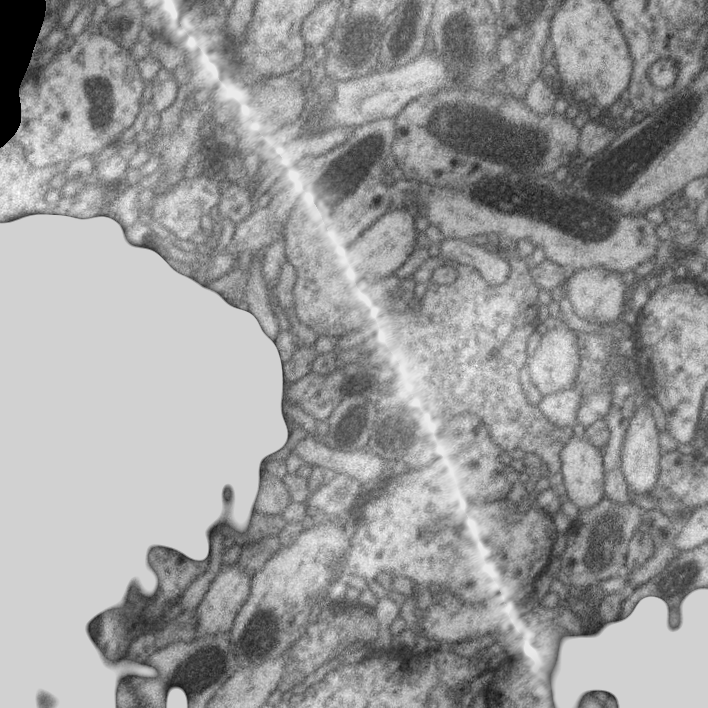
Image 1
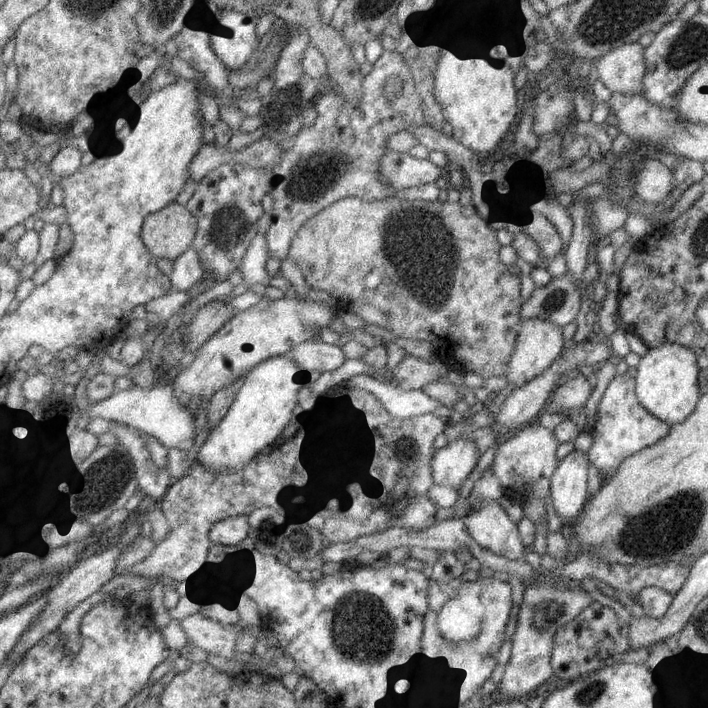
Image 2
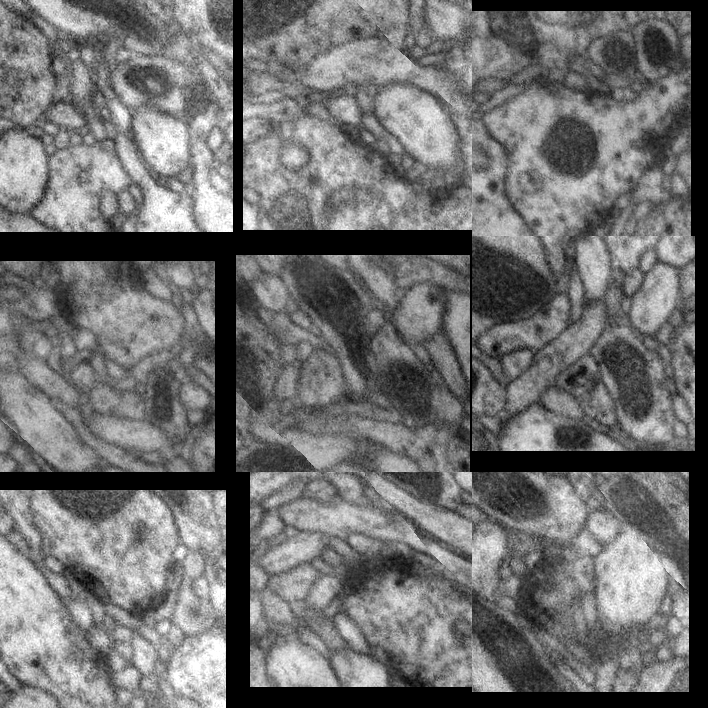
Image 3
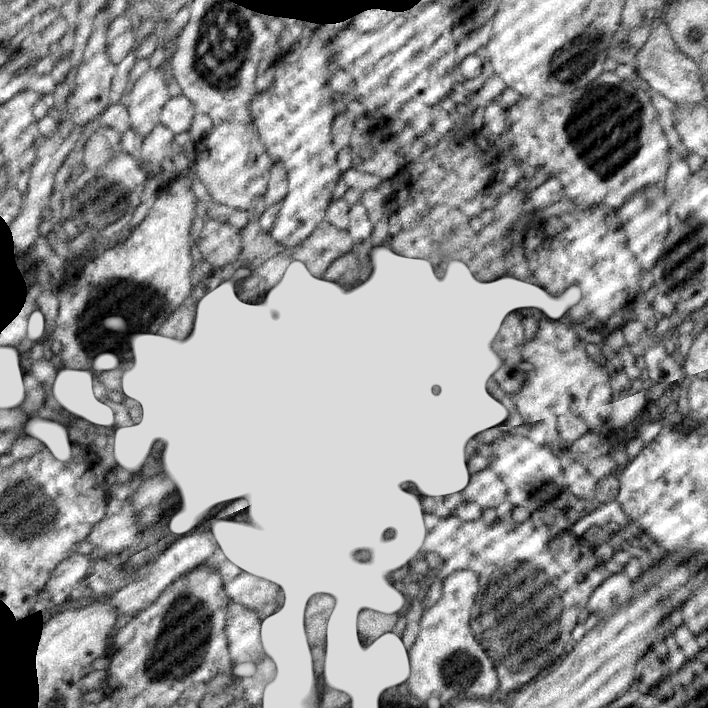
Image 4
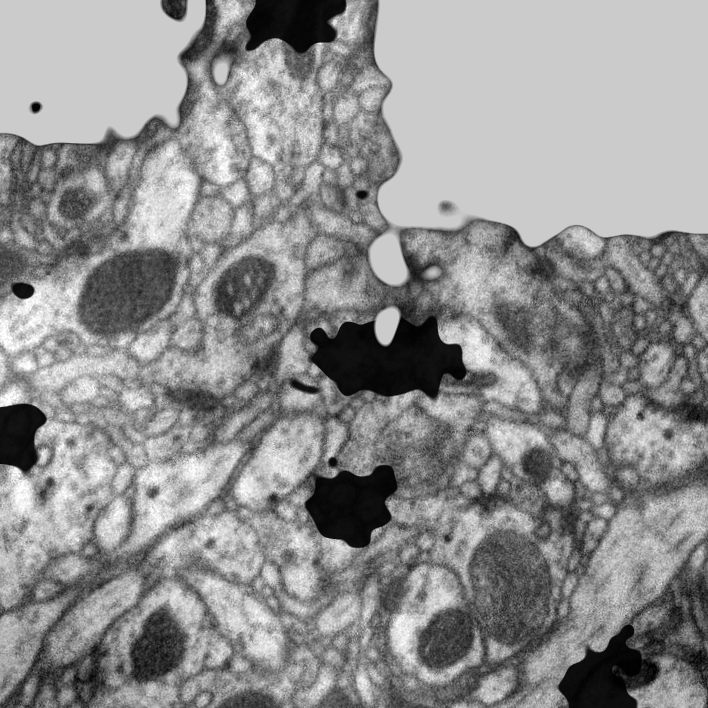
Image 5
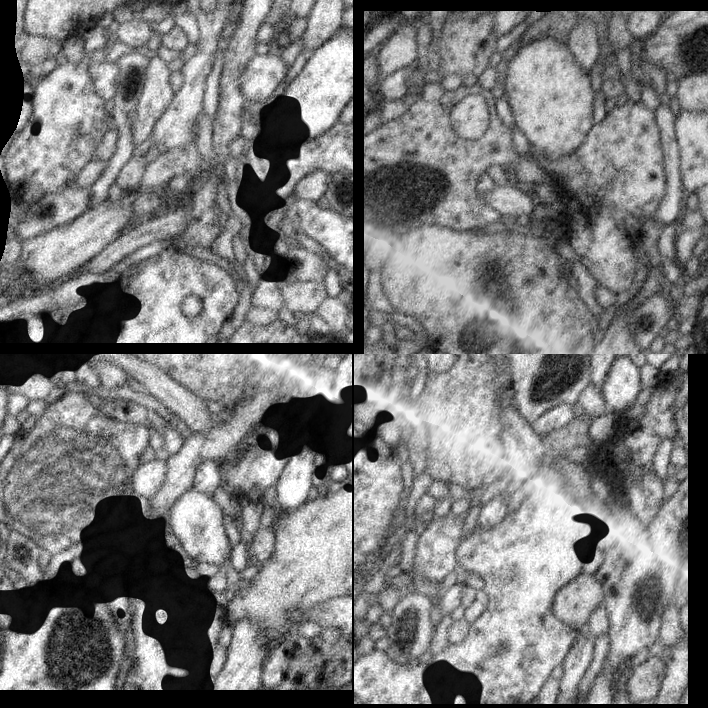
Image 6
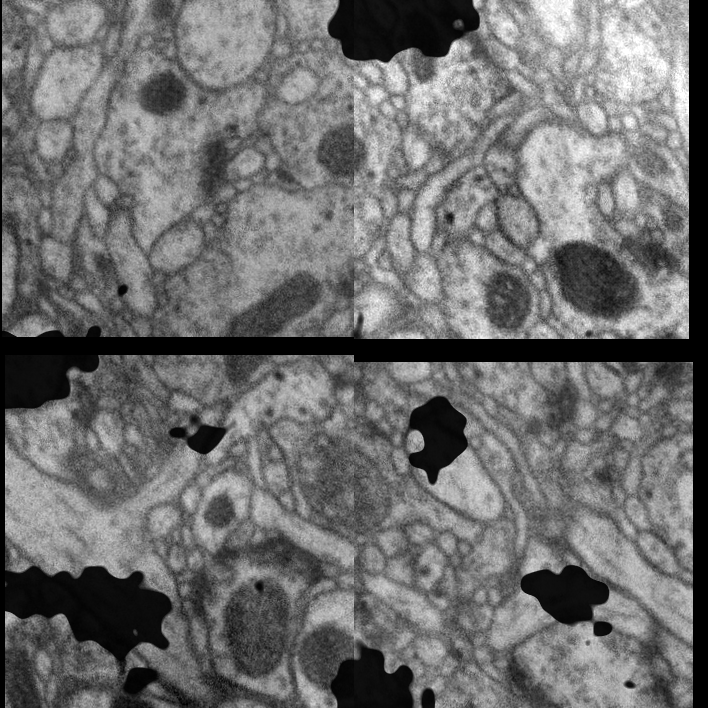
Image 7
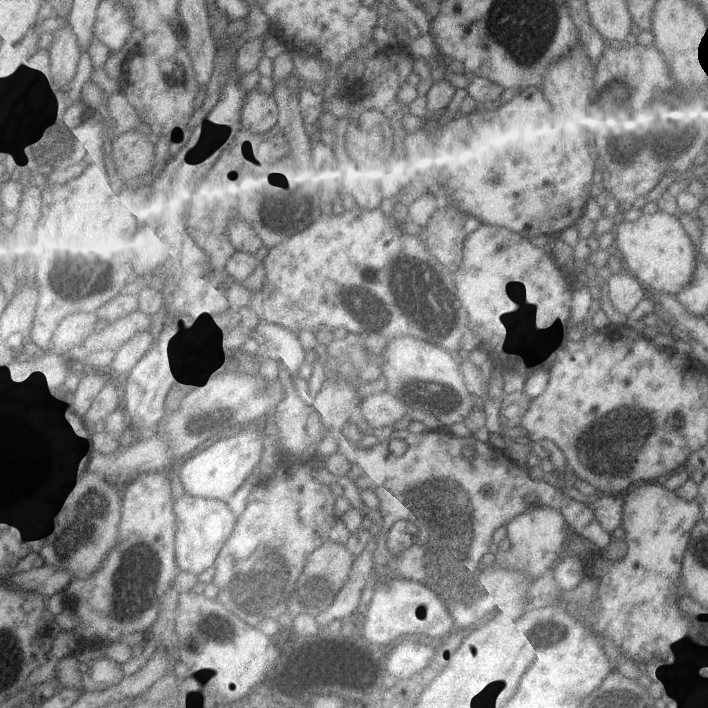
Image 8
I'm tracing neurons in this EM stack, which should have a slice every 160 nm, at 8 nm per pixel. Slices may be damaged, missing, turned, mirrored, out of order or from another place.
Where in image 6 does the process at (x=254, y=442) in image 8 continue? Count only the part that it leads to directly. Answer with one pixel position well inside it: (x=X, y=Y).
(x=314, y=101)

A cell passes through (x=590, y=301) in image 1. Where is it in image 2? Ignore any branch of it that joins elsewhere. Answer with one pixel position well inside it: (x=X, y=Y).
(x=539, y=343)

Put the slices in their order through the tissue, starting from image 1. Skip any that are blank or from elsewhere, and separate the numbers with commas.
1, 3, 2, 6, 7, 5, 4, 8

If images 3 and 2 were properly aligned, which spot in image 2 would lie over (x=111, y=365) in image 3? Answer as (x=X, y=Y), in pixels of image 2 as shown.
(x=98, y=352)

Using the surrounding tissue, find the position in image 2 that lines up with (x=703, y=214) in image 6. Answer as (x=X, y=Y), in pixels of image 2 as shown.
(x=630, y=176)

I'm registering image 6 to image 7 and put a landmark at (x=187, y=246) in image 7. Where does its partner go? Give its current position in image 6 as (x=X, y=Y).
(x=580, y=288)

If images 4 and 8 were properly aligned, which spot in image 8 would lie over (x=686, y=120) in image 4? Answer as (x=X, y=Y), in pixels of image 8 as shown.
(x=607, y=19)

